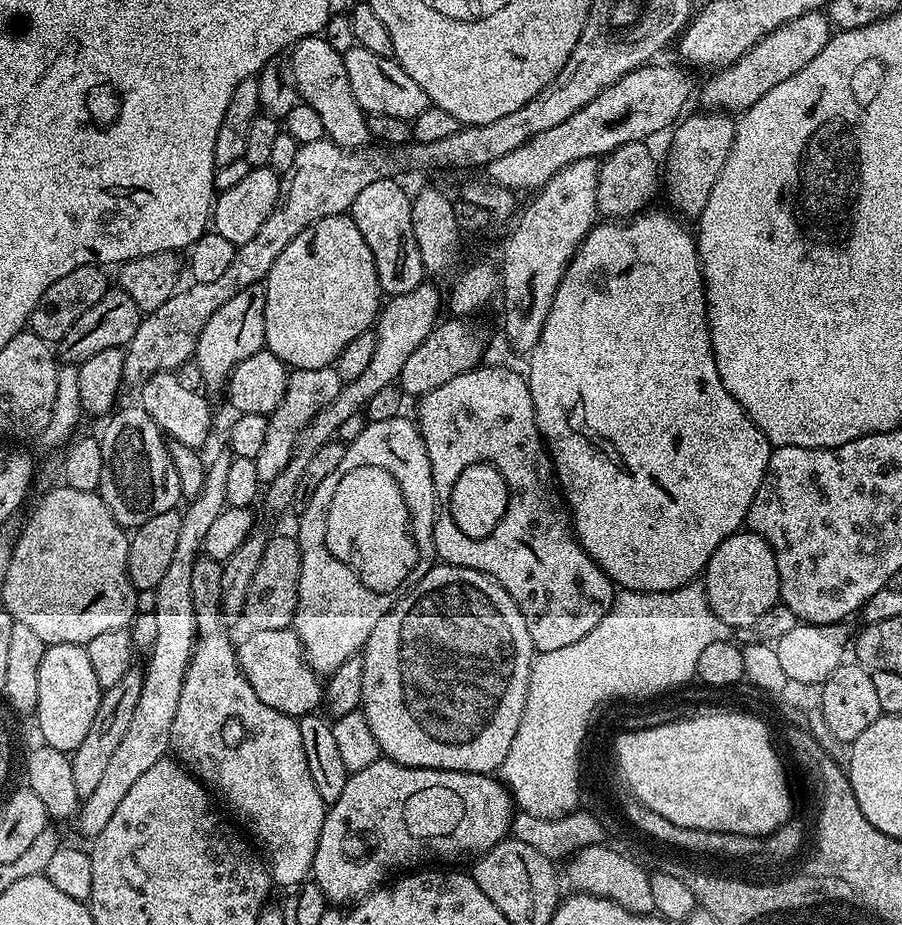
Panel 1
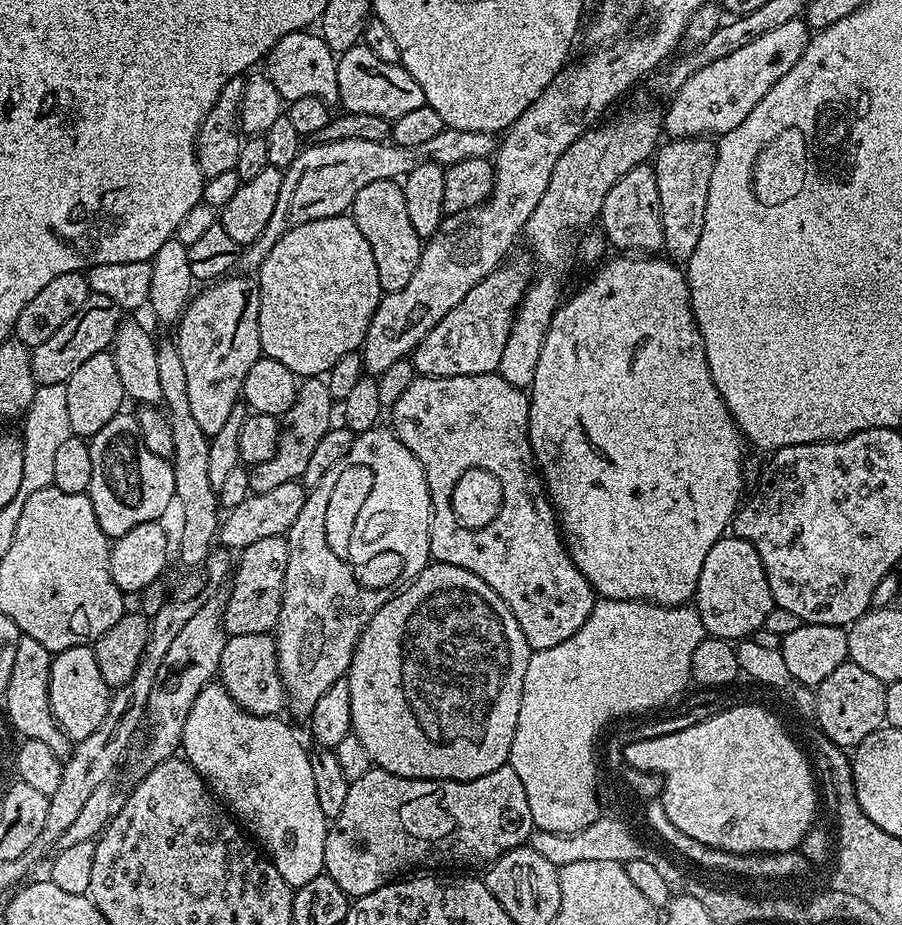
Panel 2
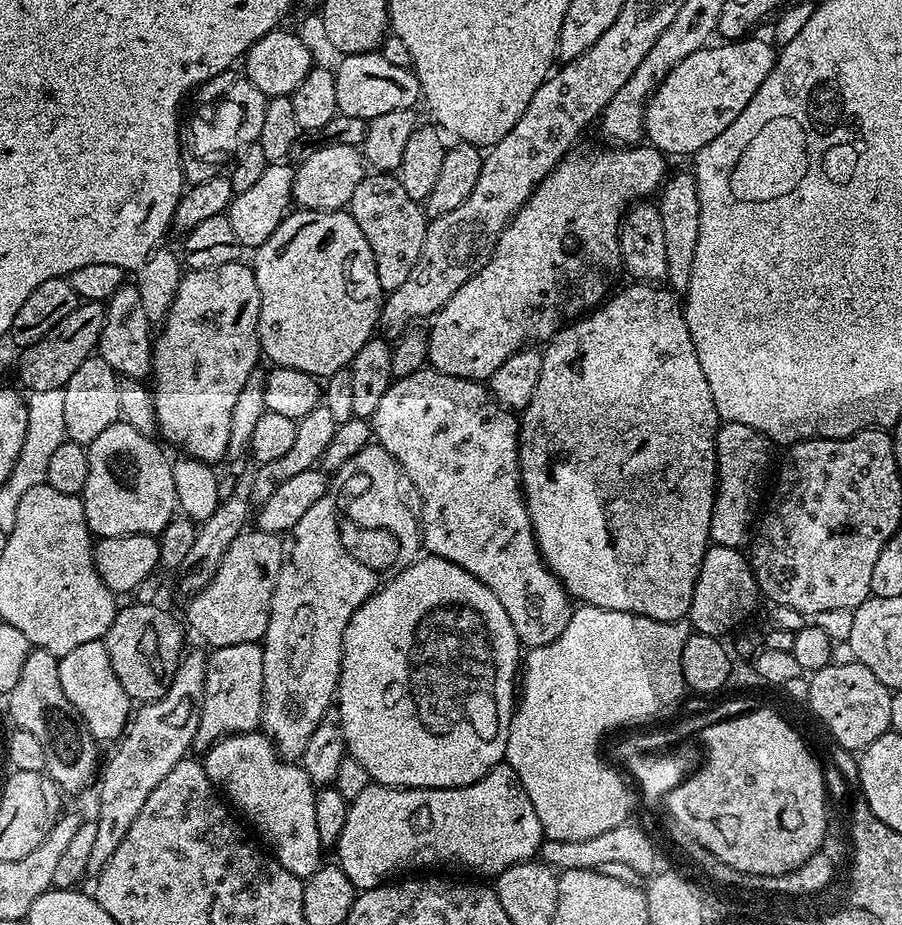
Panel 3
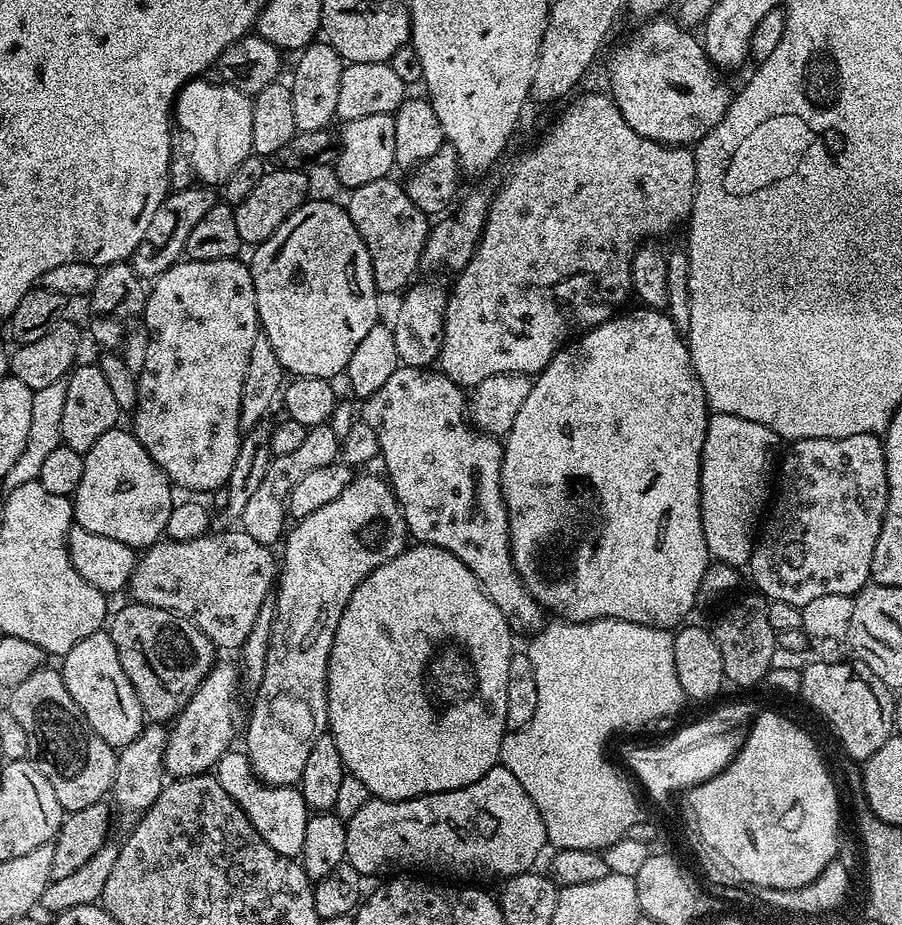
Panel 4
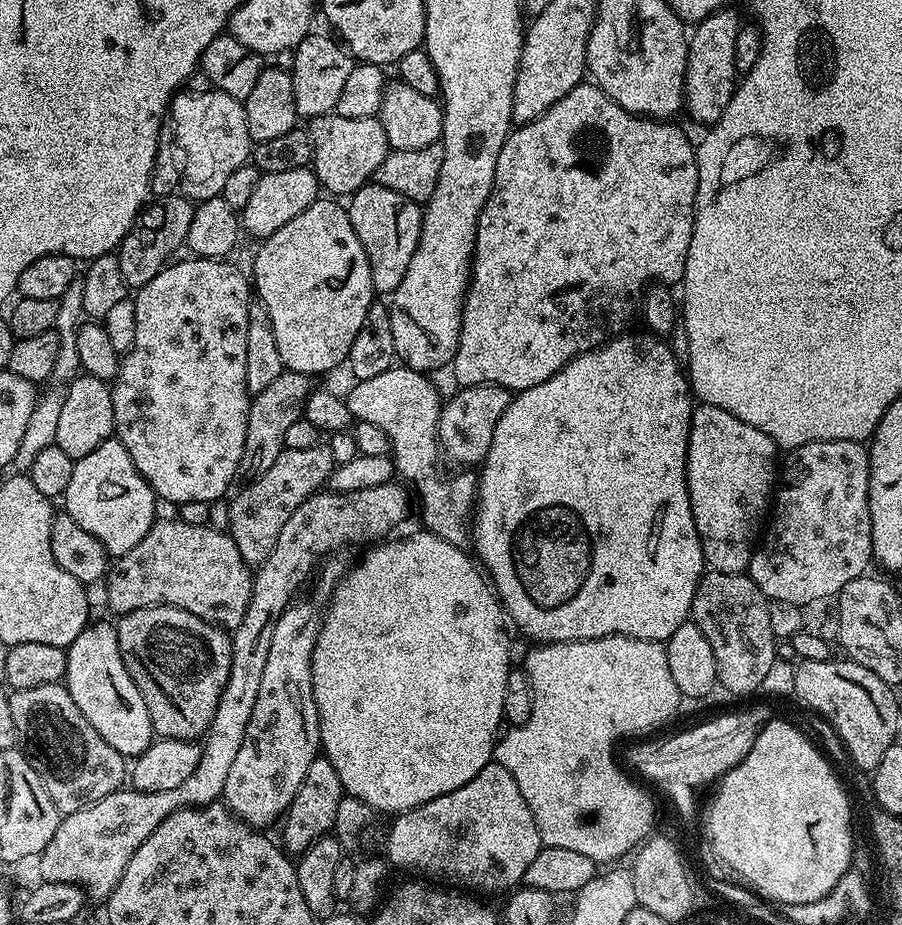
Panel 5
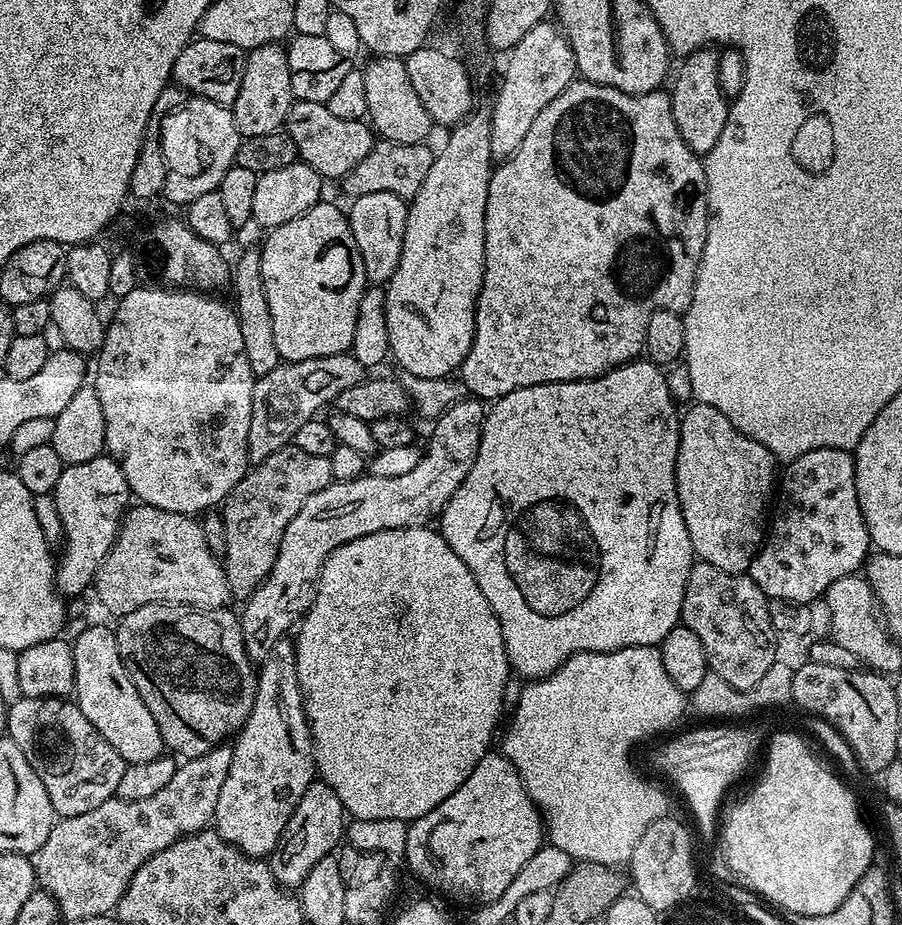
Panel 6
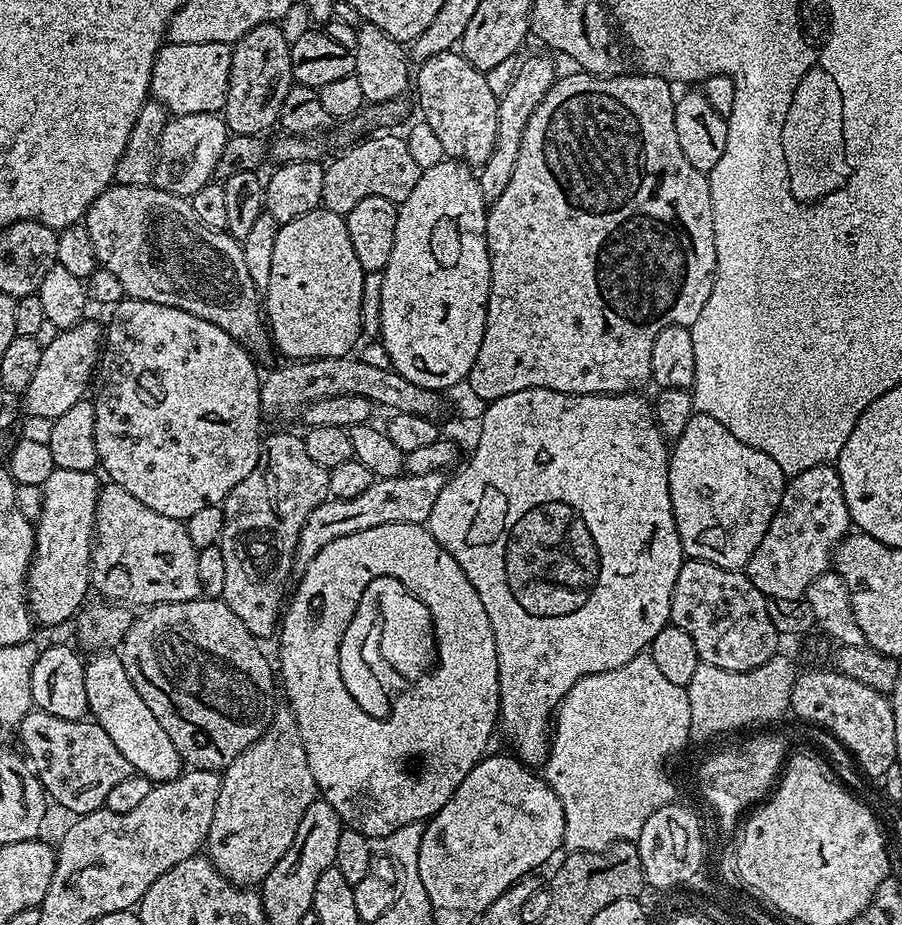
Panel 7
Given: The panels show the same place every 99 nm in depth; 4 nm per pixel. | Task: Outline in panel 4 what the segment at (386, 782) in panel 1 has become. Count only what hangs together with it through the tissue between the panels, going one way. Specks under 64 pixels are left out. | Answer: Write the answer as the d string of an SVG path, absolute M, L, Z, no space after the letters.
M503 766L486 770L478 782L470 782L470 786L458 790L415 796L409 800L369 798L346 822L346 863L354 866L364 878L416 870L412 868L429 868L432 872L453 876L456 882L503 882L529 871L547 844L546 826L542 814L538 814L538 806L534 806L530 794L522 790L518 778Z

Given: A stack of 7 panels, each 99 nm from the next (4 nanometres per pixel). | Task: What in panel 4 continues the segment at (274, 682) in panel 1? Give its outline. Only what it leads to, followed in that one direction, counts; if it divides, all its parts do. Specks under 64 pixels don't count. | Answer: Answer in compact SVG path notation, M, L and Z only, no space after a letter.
M223 662L213 664L202 686L198 686L168 731L168 741L164 747L164 770L169 777L211 773L217 762L233 747L232 739L236 736L236 688L237 665Z

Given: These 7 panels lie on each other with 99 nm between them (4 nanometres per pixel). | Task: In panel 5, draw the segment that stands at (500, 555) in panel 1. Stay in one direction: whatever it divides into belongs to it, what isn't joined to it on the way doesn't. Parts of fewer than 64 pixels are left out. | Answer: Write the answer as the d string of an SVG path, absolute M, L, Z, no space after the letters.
M393 366L377 374L374 378L356 380L353 388L346 392L346 403L348 413L352 415L353 421L361 420L370 422L373 426L379 426L390 438L393 449L400 451L398 456L398 476L401 481L412 480L411 491L420 499L420 520L425 529L434 533L438 538L442 538L451 544L467 545L470 540L470 529L472 527L472 517L476 506L476 492L478 480L475 475L468 476L464 480L464 485L460 488L460 496L452 496L452 484L448 481L448 476L444 473L444 468L440 465L442 453L440 451L440 409L442 407L442 395L431 384L429 377L423 372L415 372L412 368L403 366Z

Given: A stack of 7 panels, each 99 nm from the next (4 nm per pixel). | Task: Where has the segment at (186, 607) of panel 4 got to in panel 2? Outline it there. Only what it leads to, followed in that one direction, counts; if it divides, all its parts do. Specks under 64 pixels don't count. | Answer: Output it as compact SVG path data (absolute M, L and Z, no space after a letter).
M284 536L262 538L259 542L254 542L254 546L242 549L235 561L234 575L227 589L224 631L228 636L271 633L275 629L282 606L282 586L286 582L287 558L288 542Z

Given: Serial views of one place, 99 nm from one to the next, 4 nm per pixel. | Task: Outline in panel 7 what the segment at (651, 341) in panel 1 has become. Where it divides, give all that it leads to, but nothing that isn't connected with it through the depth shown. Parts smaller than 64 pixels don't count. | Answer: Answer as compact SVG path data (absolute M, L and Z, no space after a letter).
M527 388L491 401L485 407L478 427L480 437L476 440L476 449L473 450L468 465L452 474L457 476L449 475L445 479L442 494L438 494L434 510L430 510L426 527L430 535L447 550L450 558L454 558L458 566L462 566L462 574L466 574L466 578L470 578L470 586L478 590L478 599L490 618L490 626L494 630L494 646L498 650L499 731L504 731L508 736L516 736L514 752L525 765L540 766L548 759L554 713L563 702L564 696L570 694L574 682L590 674L618 670L618 666L626 666L626 662L641 655L651 645L653 638L662 629L669 627L674 582L686 559L670 502L670 444L656 425L653 405L649 401L647 404L636 392L618 392L610 396L579 396L549 388Z

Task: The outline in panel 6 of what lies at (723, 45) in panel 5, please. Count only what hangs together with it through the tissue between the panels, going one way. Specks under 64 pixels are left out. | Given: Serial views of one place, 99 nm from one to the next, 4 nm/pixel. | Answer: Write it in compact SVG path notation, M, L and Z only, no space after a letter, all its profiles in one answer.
M711 47L700 48L683 57L679 64L671 81L672 88L670 84L674 126L678 126L678 134L682 134L682 142L686 142L690 151L707 154L714 150L722 135L722 126L726 126L730 107L729 97L722 94L722 86L718 82L718 55Z

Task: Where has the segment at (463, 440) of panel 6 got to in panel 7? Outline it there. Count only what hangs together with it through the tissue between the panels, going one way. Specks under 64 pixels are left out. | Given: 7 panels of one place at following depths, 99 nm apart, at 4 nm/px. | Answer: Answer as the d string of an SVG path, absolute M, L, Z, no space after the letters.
M439 472L421 476L401 474L385 480L373 479L371 486L362 490L362 494L357 494L354 498L324 500L313 510L310 518L306 518L306 526L302 526L302 534L298 534L295 567L304 569L312 561L314 554L322 550L322 546L334 542L334 538L339 536L387 524L427 525L430 510L434 510L434 502L438 502L438 494L442 494L444 482L445 477Z

